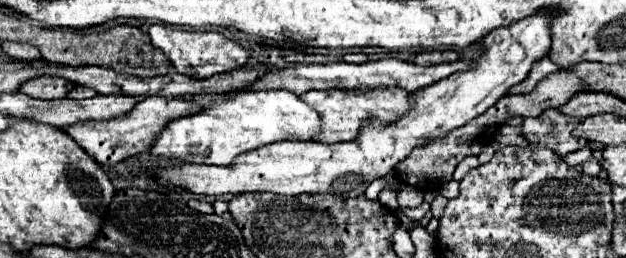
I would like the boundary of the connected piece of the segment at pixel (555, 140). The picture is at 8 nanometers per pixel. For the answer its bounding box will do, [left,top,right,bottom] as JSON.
[522,110,584,158]

